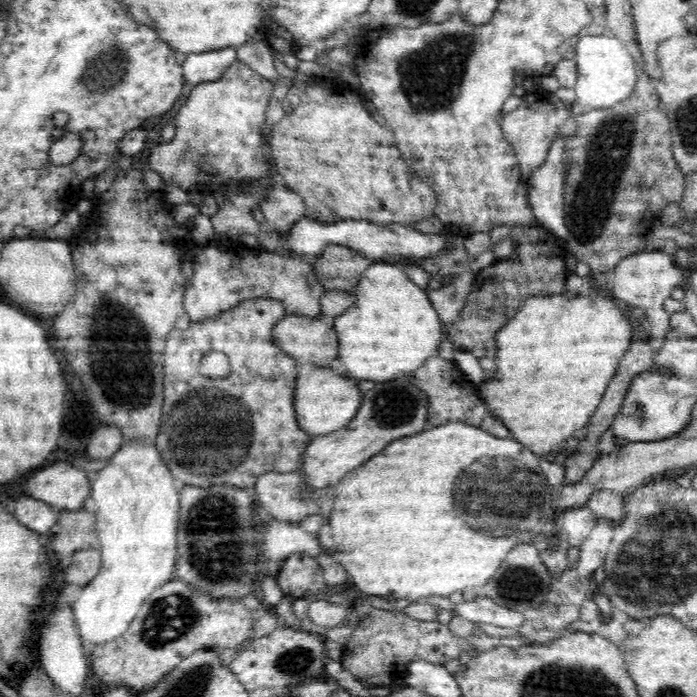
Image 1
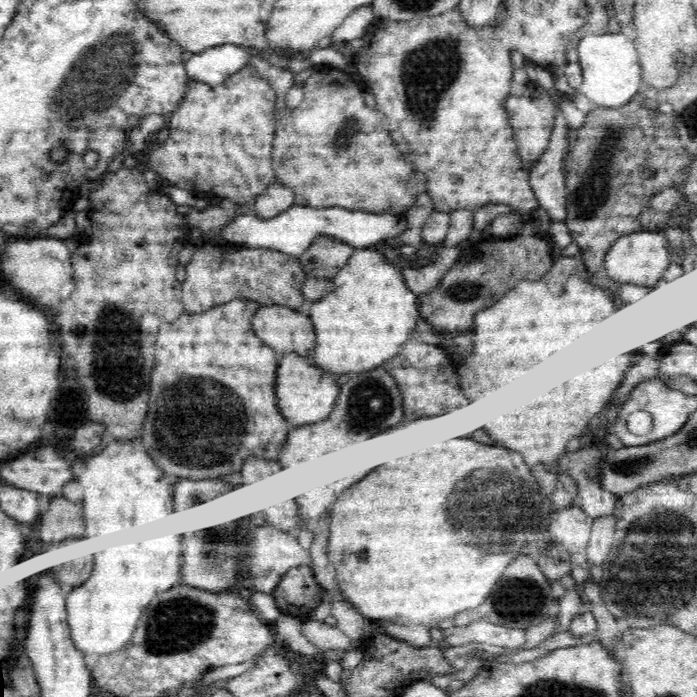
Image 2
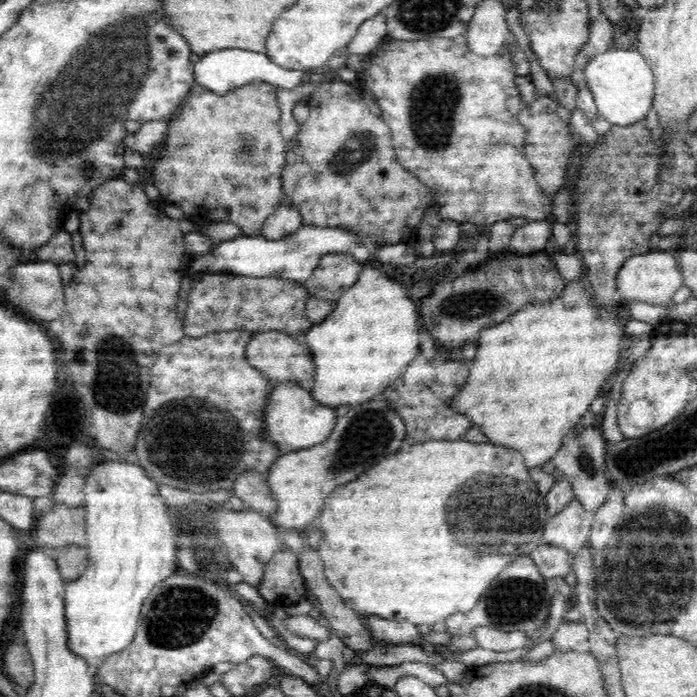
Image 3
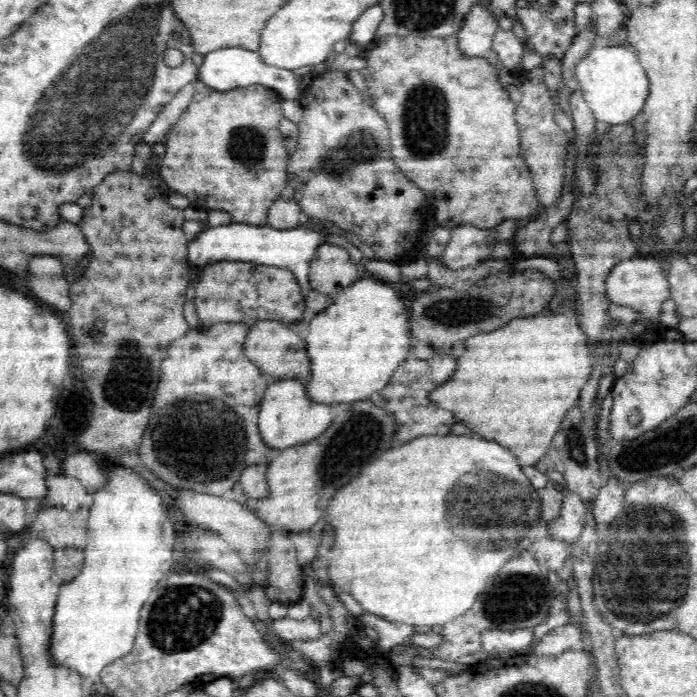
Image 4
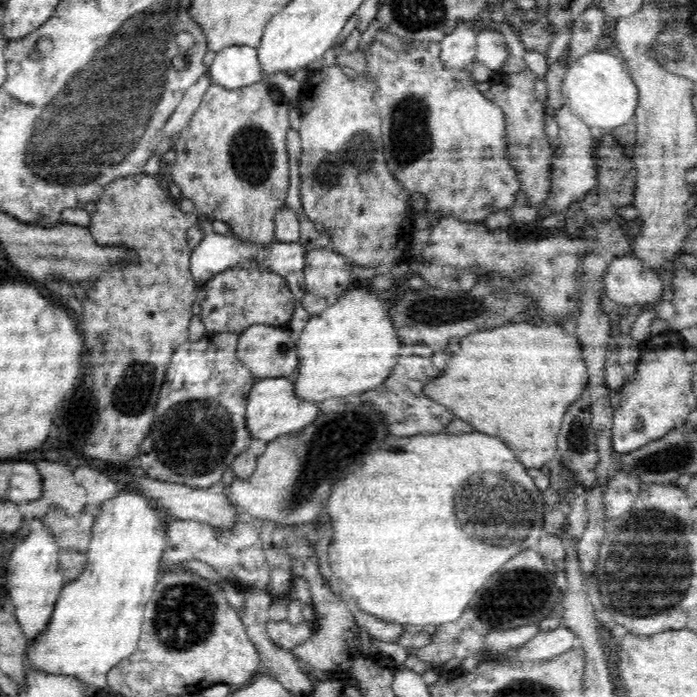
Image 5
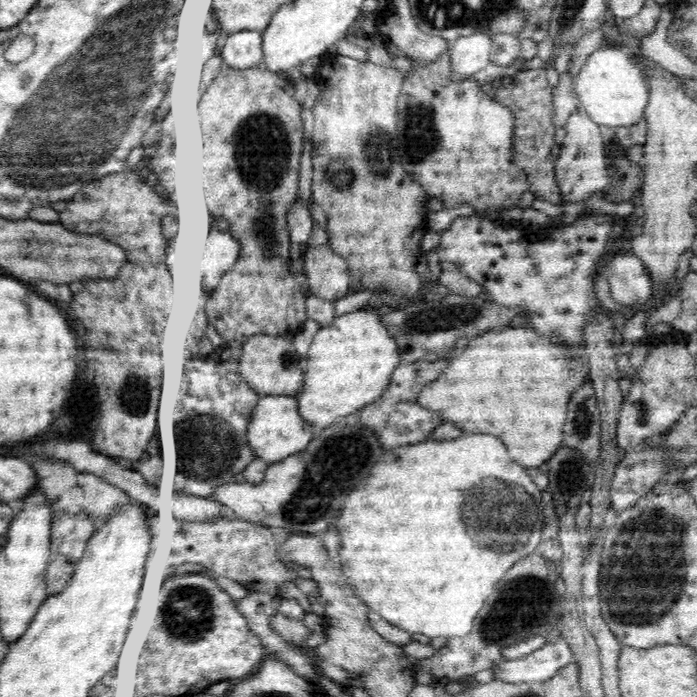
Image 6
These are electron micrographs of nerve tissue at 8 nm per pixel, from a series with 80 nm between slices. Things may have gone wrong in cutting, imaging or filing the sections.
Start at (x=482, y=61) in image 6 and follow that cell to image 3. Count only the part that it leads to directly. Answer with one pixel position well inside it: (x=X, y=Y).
(x=488, y=30)

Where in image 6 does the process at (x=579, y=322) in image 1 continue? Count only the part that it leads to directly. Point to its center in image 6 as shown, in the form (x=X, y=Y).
(x=513, y=385)

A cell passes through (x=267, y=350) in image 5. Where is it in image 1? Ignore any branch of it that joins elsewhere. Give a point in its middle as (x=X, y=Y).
(x=310, y=341)

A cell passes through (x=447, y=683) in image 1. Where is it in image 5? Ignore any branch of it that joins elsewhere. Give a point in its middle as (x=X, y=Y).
(x=412, y=689)

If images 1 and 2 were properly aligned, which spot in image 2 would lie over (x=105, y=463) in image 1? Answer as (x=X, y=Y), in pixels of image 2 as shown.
(x=94, y=451)

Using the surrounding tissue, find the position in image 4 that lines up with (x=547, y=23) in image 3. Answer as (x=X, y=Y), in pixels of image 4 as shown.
(x=541, y=16)

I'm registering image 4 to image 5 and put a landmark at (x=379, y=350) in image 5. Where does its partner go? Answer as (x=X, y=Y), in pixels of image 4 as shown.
(x=383, y=356)

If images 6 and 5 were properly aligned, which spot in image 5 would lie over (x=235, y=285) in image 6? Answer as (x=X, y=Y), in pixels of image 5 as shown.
(x=227, y=283)

